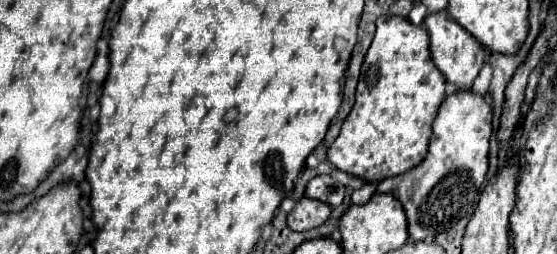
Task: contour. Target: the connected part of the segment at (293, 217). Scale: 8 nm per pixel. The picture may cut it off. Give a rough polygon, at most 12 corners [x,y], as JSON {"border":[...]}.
{"border":[[305,196],[287,216],[295,232],[321,226],[331,206]]}

